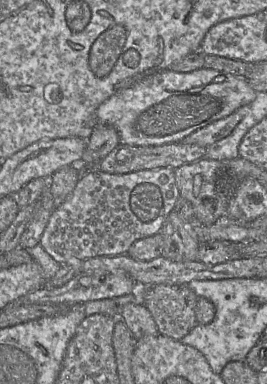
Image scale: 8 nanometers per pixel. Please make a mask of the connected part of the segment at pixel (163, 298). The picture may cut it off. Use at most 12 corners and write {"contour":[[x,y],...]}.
{"contour":[[186,285],[144,287],[161,335],[180,341],[197,324]]}

